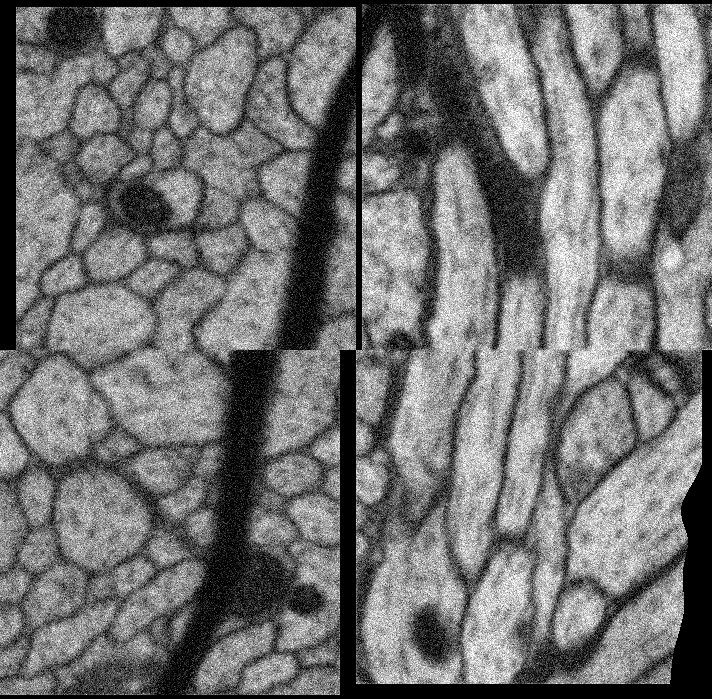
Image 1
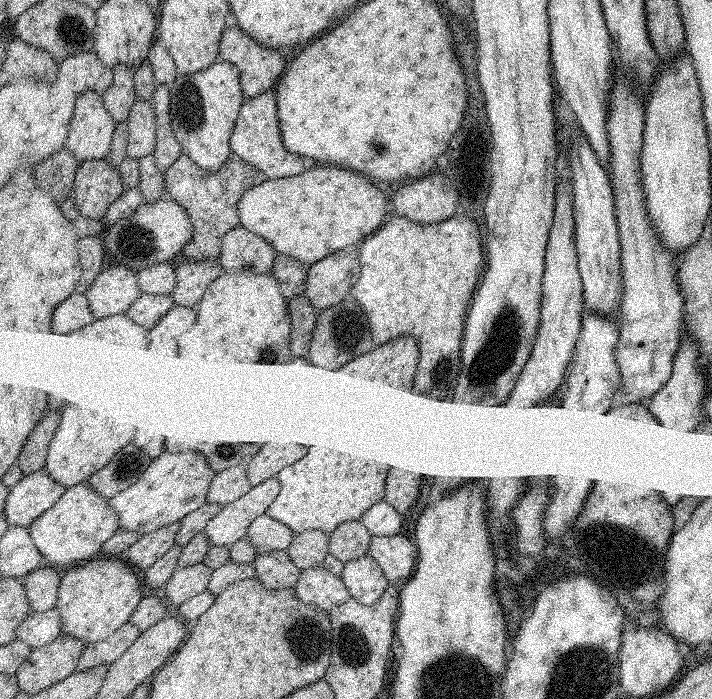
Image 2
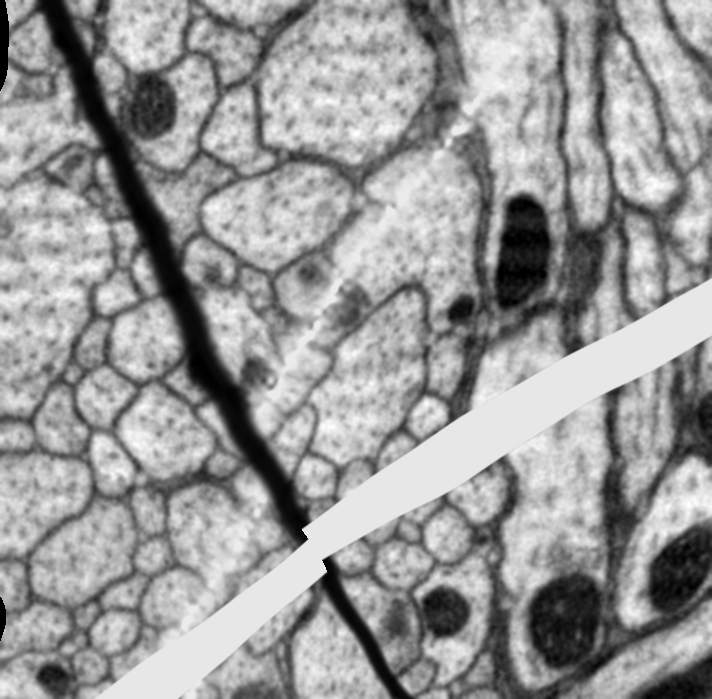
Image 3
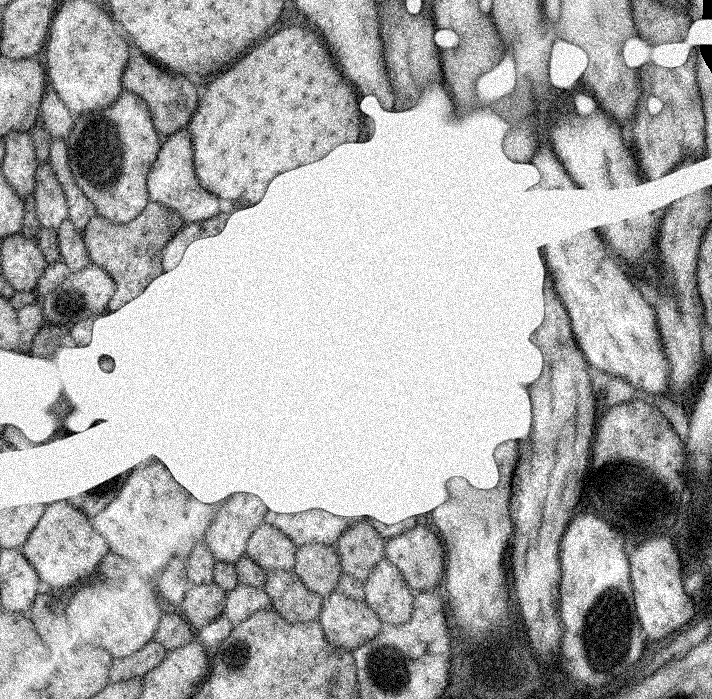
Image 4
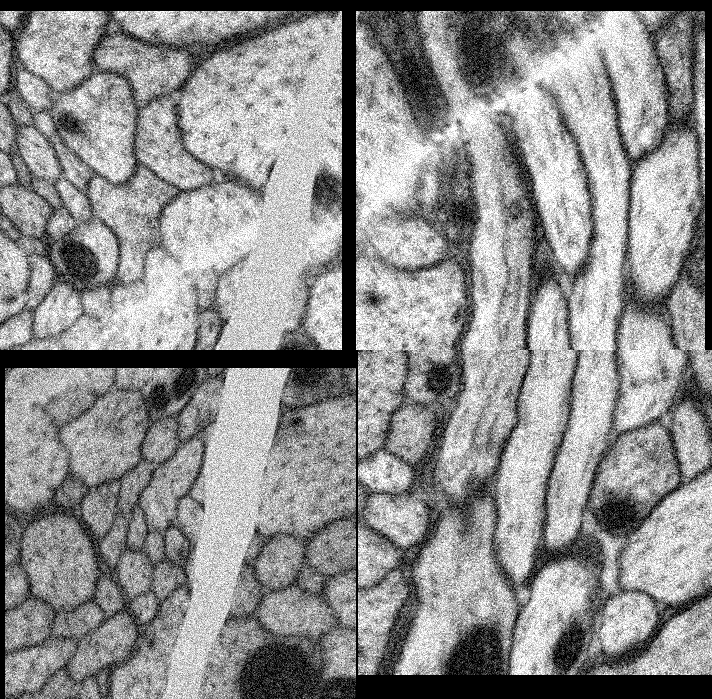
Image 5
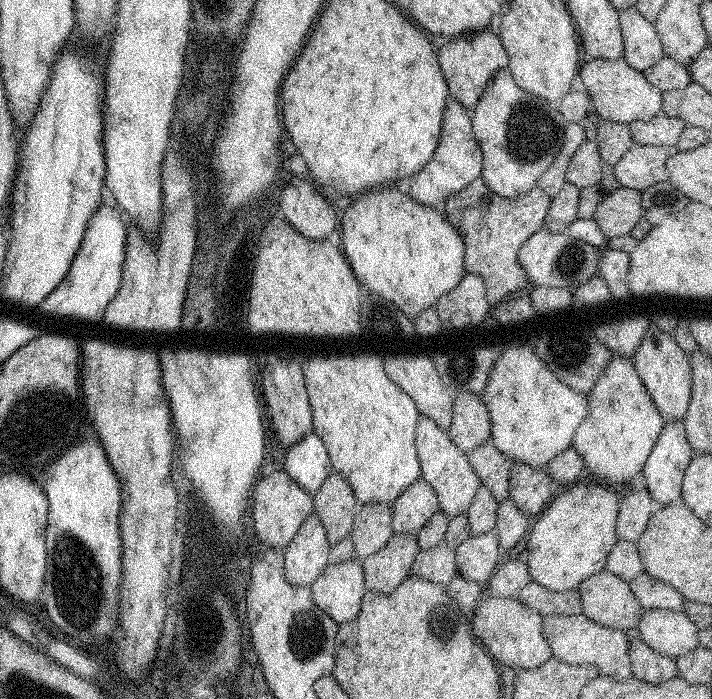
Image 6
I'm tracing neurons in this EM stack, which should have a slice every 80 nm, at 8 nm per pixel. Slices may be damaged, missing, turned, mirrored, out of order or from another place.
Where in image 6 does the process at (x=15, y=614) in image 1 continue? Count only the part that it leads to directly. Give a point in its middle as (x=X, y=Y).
(x=672, y=633)

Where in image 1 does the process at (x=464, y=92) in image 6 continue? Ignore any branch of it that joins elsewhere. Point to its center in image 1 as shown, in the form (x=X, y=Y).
(x=276, y=26)

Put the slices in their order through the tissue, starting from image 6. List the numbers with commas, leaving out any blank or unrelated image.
6, 4, 3, 2, 5, 1

